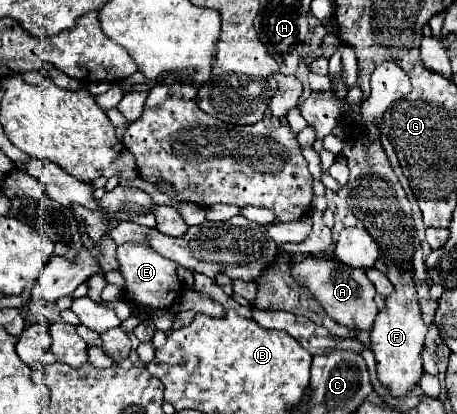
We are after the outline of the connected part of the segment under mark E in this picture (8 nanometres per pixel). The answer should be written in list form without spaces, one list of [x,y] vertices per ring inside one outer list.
[[[122,244],[118,246],[118,254],[116,254],[120,268],[122,268],[122,276],[126,280],[126,294],[134,300],[134,304],[138,308],[168,308],[176,296],[182,292],[182,284],[176,276],[178,264],[174,264],[172,260],[166,260],[164,256],[160,256],[158,252],[154,252],[150,246],[146,244]]]

